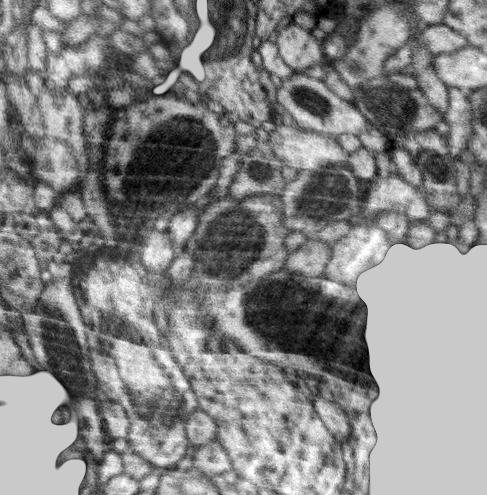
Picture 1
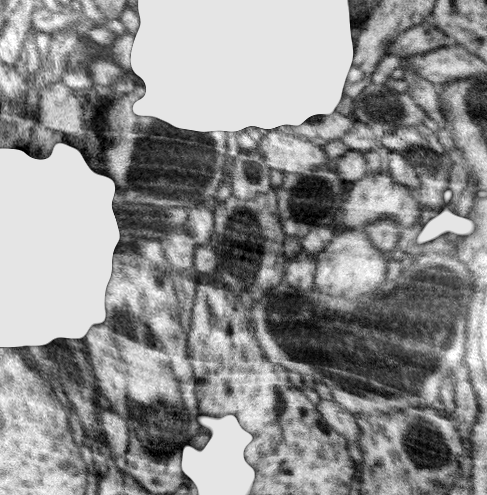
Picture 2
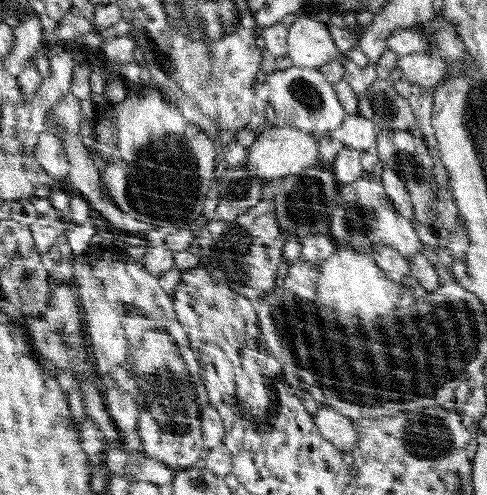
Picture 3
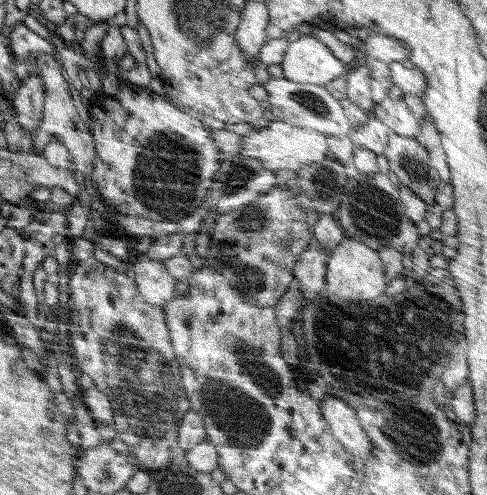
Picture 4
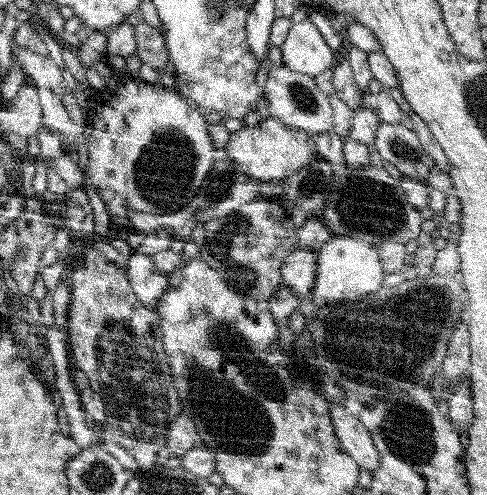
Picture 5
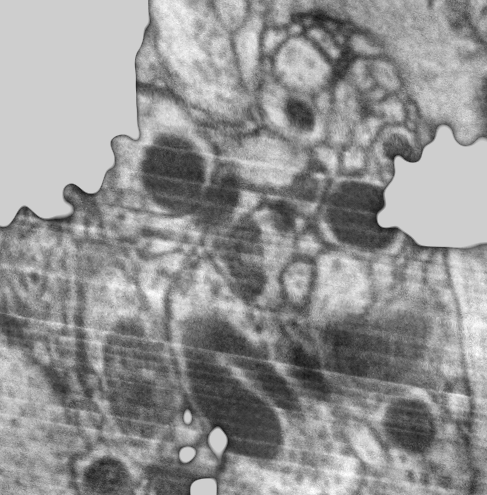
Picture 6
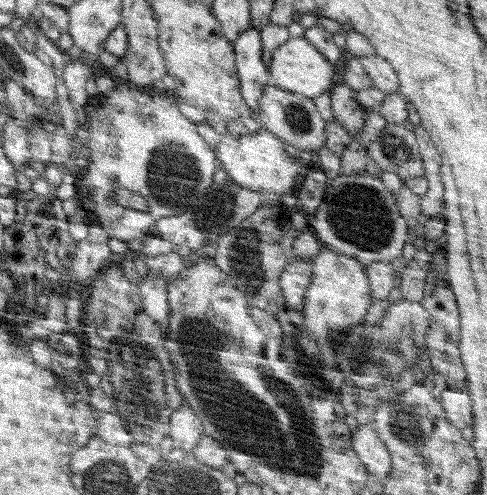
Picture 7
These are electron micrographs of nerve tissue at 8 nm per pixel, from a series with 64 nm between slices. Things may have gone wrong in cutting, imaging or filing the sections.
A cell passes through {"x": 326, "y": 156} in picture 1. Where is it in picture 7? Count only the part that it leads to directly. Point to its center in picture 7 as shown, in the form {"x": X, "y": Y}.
{"x": 260, "y": 162}

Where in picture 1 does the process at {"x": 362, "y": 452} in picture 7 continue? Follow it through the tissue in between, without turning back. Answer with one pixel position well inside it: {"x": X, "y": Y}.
{"x": 337, "y": 421}

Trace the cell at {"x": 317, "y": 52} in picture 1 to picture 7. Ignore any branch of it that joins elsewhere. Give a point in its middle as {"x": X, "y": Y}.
{"x": 299, "y": 67}

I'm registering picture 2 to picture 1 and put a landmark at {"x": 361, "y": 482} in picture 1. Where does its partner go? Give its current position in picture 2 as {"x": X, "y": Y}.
{"x": 367, "y": 480}

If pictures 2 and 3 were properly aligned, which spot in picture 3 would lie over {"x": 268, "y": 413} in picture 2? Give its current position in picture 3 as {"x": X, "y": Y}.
{"x": 265, "y": 412}

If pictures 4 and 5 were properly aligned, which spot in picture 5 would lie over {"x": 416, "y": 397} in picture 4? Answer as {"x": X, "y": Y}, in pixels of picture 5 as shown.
{"x": 416, "y": 394}

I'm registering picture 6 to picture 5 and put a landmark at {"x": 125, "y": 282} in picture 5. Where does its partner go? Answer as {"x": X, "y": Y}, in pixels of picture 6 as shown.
{"x": 134, "y": 284}

